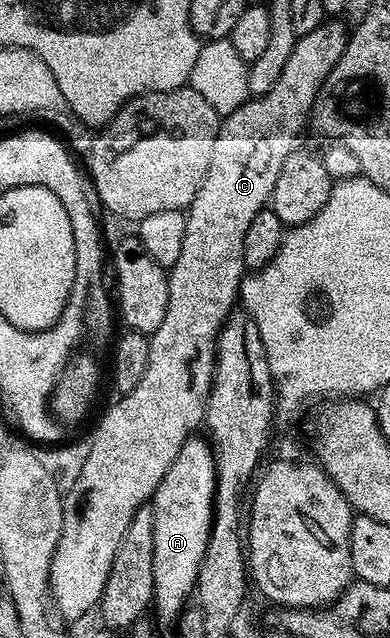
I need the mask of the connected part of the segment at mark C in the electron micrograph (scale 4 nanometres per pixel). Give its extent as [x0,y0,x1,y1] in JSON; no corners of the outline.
[49,18,350,622]

